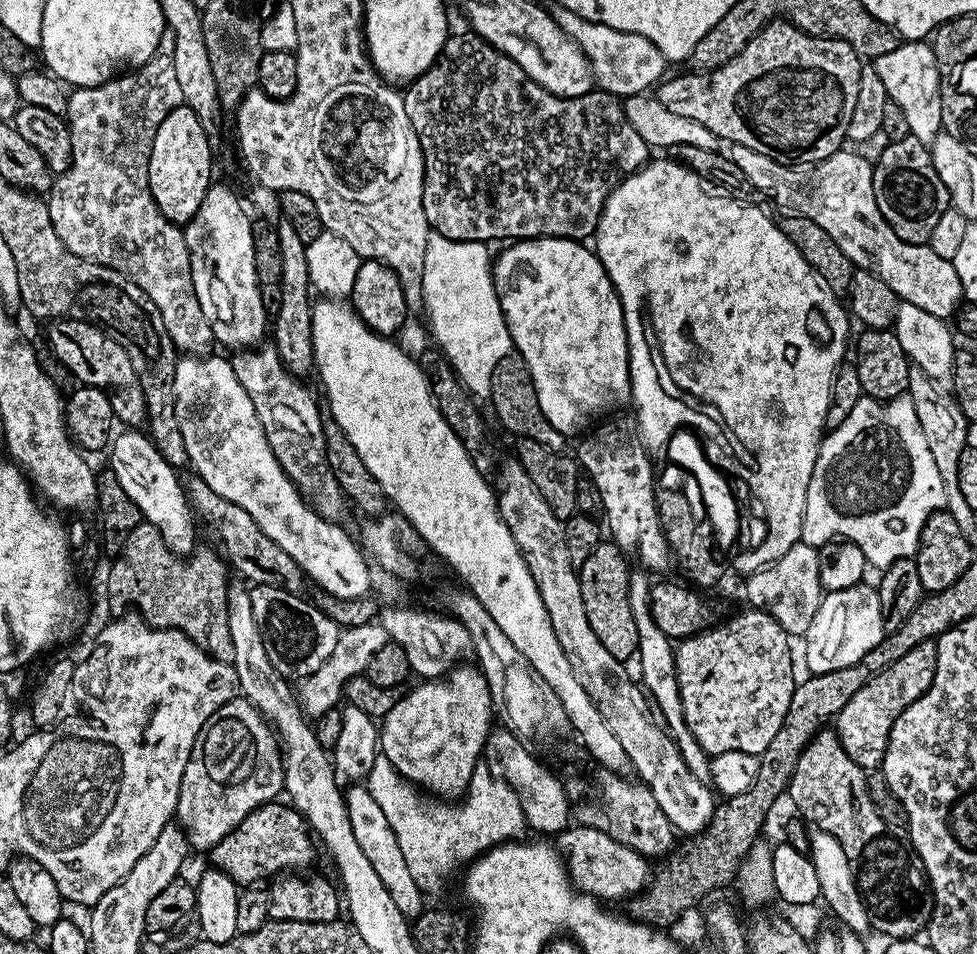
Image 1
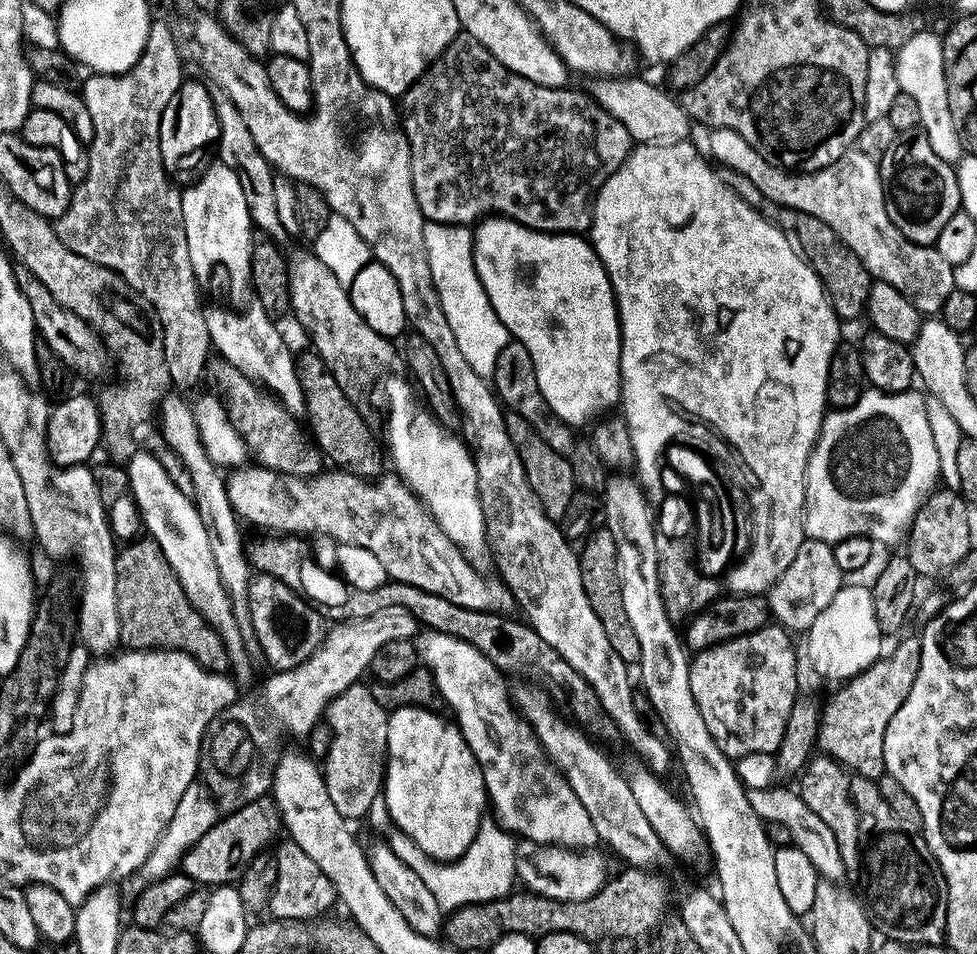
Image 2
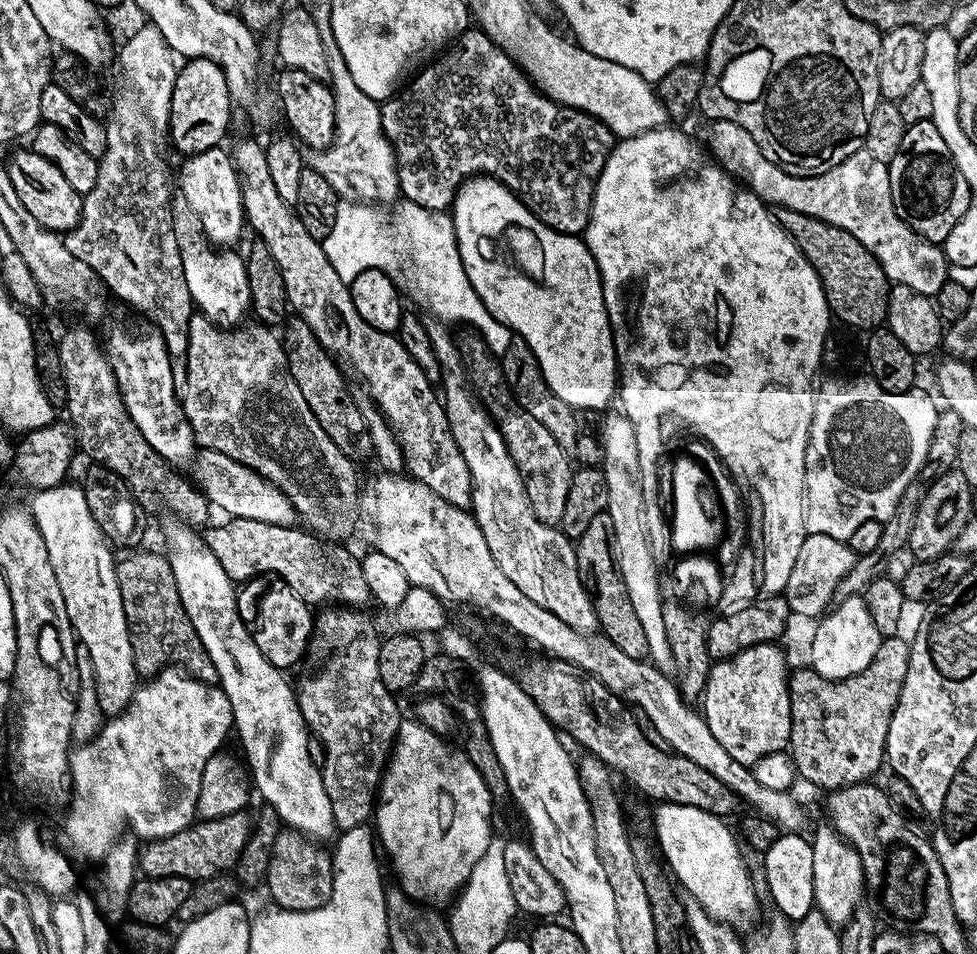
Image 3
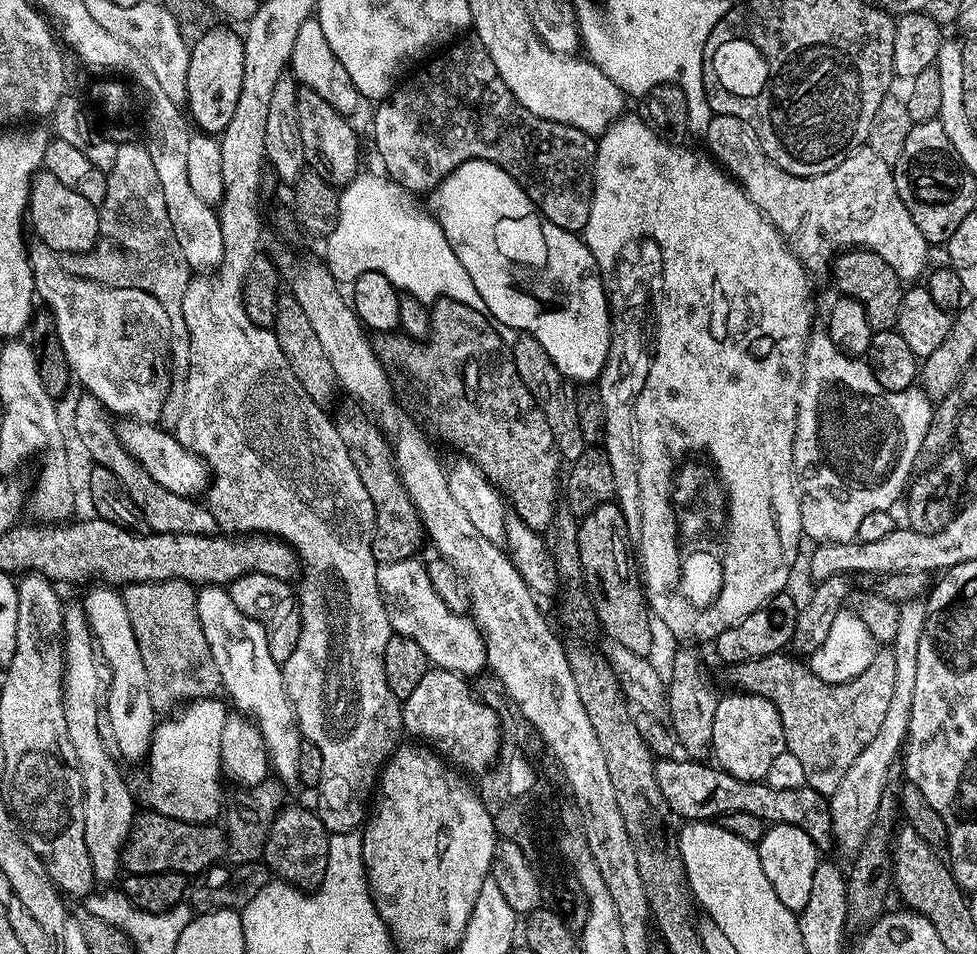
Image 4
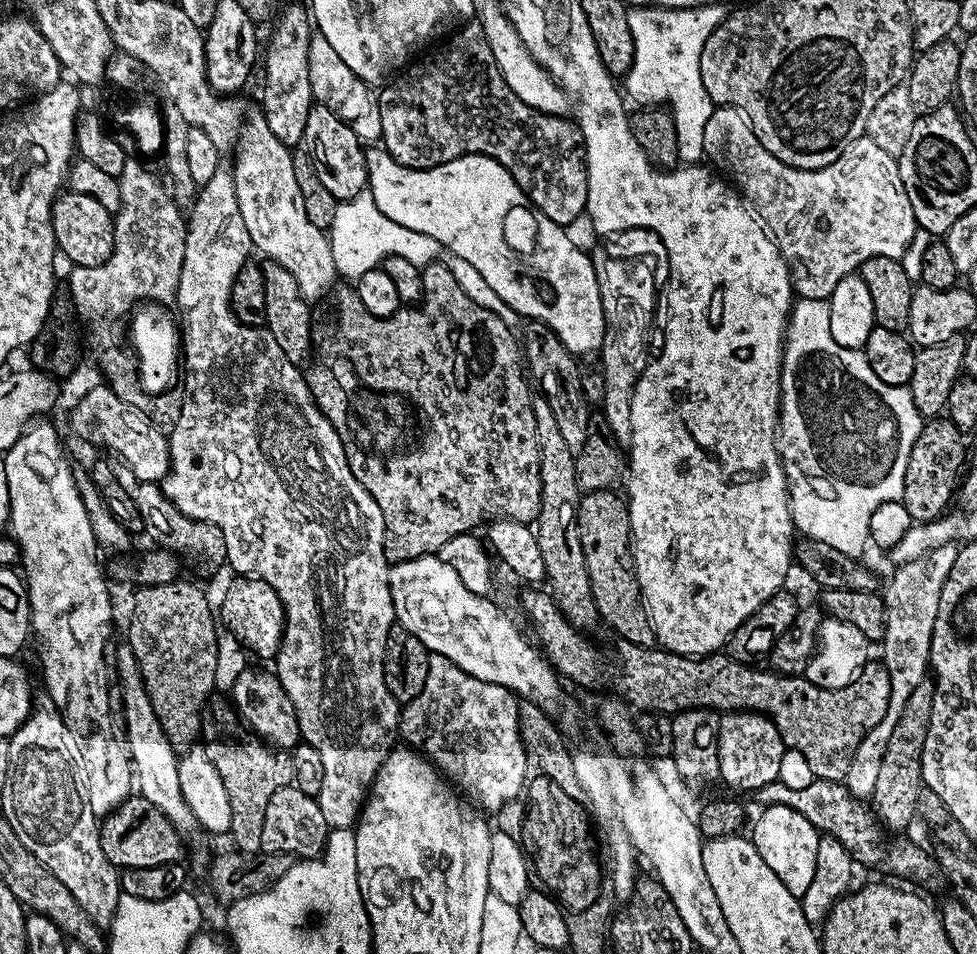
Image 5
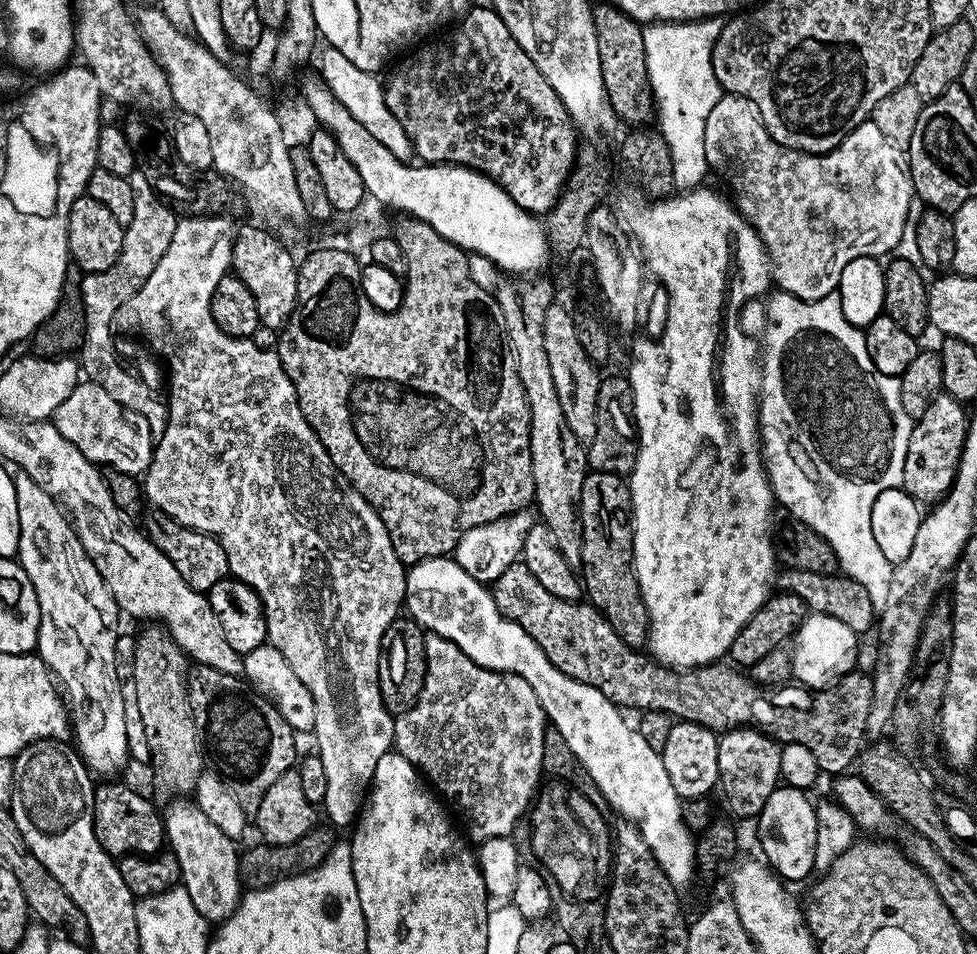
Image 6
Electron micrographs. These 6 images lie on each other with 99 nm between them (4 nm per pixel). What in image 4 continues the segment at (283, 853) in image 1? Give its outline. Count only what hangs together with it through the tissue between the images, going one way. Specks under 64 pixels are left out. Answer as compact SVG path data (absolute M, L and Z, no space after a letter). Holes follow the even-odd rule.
M140 810L133 816L124 847L120 850L120 862L123 871L128 874L199 874L210 865L223 861L225 856L226 832L219 823L191 824L151 810Z

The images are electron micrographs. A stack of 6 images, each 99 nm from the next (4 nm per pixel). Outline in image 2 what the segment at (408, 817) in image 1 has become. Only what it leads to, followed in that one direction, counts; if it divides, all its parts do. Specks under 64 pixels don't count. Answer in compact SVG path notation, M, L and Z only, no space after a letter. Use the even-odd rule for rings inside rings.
M378 798L372 803L366 820L384 835L381 837L386 838L390 850L394 850L394 854L398 854L398 858L402 858L402 862L406 862L406 866L410 866L410 870L414 870L418 874L418 878L422 878L422 882L426 882L426 887L431 892L439 893L441 891L440 883L448 884L452 880L453 886L456 887L455 903L457 905L475 904L482 900L496 900L513 891L516 880L517 841L514 839L513 833L501 828L495 819L481 820L478 834L472 845L466 850L466 854L462 854L451 863L426 862L424 851L397 824L392 822L383 798Z

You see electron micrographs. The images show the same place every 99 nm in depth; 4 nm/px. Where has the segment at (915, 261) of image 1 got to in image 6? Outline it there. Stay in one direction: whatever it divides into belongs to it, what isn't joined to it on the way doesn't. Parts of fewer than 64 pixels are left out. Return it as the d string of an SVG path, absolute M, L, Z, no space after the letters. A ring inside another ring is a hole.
M724 94L714 106L714 110L710 110L710 118L706 118L706 138L704 141L706 142L706 162L709 169L713 173L717 172L732 187L733 193L731 192L731 195L734 197L734 206L752 223L768 252L768 259L771 261L770 276L779 291L789 292L803 300L826 298L826 294L839 289L842 270L846 270L846 262L854 262L854 258L862 258L863 256L884 258L892 254L887 254L887 252L892 252L899 246L900 239L904 236L904 227L908 224L908 211L912 208L912 200L914 201L912 175L908 169L907 155L895 144L892 144L890 138L886 138L886 134L882 134L882 130L878 130L878 126L871 118L858 125L834 150L824 152L821 156L794 154L789 148L783 148L778 142L774 142L774 138L770 138L766 126L760 121L760 115L754 102L741 96Z

